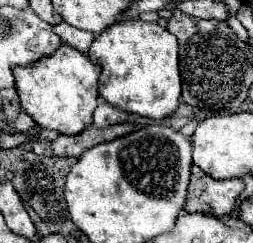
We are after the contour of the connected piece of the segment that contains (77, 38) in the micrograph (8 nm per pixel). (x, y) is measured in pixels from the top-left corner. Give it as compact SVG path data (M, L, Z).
M66 22L56 24L56 26L54 26L54 32L56 32L66 44L74 46L74 48L80 50L80 52L86 52L88 46L90 46L92 40L94 40L94 34L92 34L92 32L76 30L76 28L72 28L70 24L66 24Z

